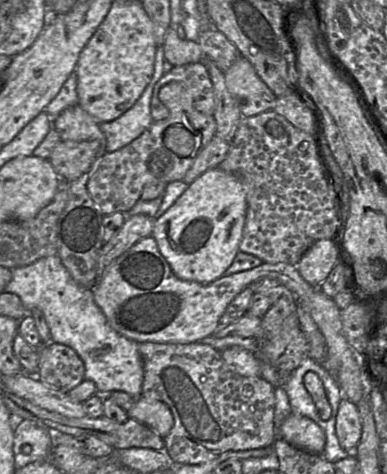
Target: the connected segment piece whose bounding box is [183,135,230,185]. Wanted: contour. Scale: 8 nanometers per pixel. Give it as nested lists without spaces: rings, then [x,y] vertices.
[[[215,135],[209,144],[196,156],[183,181],[188,185],[209,169],[216,168],[226,158],[230,142]]]

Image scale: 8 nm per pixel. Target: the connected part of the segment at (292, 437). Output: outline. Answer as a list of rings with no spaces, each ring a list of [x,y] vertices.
[[[294,413],[283,421],[277,438],[315,454],[321,454],[326,443],[326,436],[321,427],[311,419]]]

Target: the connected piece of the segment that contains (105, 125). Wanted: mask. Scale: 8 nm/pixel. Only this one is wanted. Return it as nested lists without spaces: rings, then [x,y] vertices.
[[[158,46],[154,72],[146,89],[132,108],[111,122],[101,122],[100,129],[106,138],[106,152],[119,150],[138,138],[154,121],[151,116],[151,99],[154,86],[163,76],[164,48]]]

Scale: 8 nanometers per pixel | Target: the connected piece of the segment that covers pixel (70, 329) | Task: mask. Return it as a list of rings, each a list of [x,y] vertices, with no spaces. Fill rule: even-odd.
[[[58,255],[10,270],[12,279],[5,291],[18,295],[28,313],[35,308],[42,311],[51,332],[51,342],[67,345],[77,352],[85,364],[85,380],[95,383],[96,394],[106,396],[122,391],[134,398],[141,395],[144,368],[138,342],[124,337],[110,326],[95,303],[93,289],[76,282]]]

